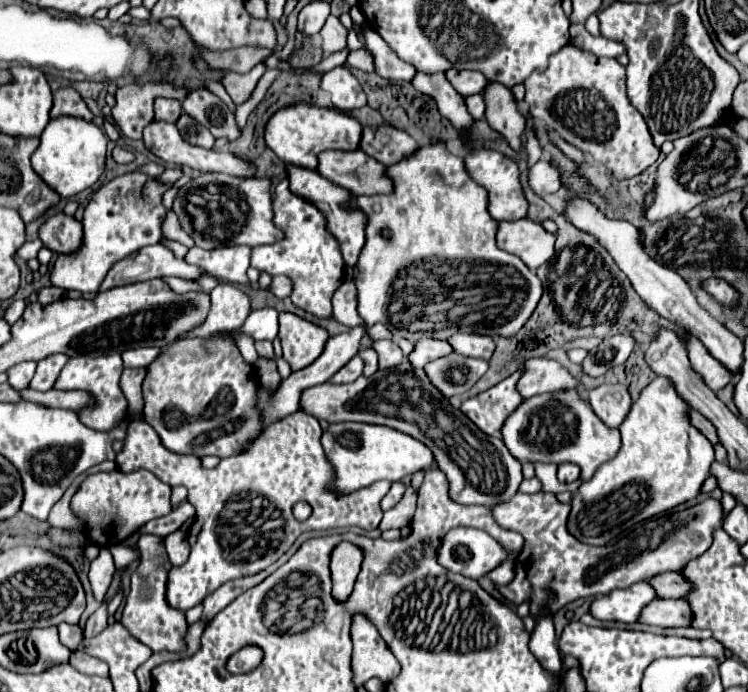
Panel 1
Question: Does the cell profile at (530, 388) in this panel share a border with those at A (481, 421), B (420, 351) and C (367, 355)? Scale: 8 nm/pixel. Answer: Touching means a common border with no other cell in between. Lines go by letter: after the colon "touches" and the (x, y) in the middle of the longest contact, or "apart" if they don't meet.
A: touches (517, 383)
B: apart
C: apart

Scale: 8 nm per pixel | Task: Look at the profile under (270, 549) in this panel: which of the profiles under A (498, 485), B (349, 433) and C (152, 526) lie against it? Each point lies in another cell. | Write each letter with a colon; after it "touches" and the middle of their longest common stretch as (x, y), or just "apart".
A: touches (309, 414)
B: touches (334, 472)
C: touches (193, 506)

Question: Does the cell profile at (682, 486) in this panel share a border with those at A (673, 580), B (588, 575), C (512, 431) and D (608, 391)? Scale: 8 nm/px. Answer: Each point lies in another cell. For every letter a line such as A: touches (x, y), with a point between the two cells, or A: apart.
A: apart
B: touches (636, 524)
C: touches (608, 460)
D: touches (627, 415)

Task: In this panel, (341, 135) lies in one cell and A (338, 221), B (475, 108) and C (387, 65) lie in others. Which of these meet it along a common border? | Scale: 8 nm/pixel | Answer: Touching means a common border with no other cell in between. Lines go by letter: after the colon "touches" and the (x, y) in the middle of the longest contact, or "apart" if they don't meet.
A: touches (302, 166)
B: apart
C: apart

